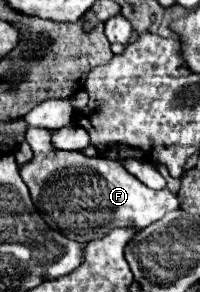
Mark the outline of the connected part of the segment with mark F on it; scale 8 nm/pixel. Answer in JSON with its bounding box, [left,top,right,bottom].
[22,127,180,244]

